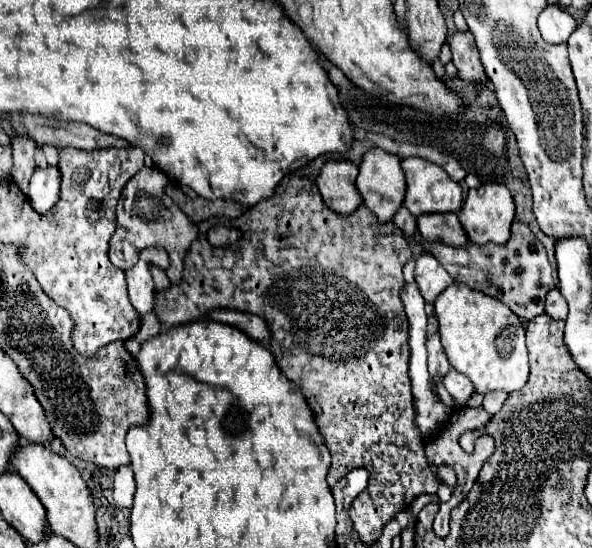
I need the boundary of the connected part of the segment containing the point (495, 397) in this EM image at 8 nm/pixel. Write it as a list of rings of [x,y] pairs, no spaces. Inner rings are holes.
[[[497,390],[495,392],[487,392],[485,394],[485,400],[483,400],[483,408],[493,416],[503,406],[503,402],[505,402],[507,396],[509,396],[507,392],[497,392]]]

